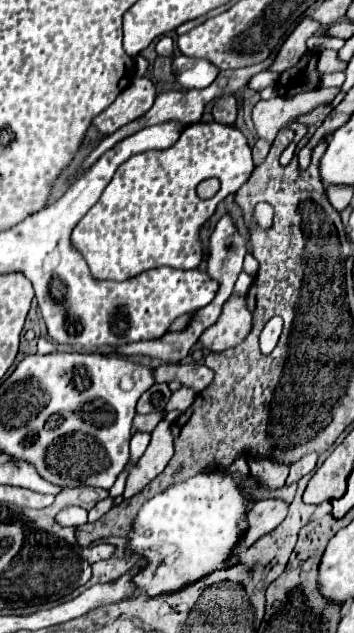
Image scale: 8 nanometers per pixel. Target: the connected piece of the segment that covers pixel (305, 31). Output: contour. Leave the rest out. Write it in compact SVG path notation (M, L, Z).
M306 16L294 30L292 34L286 38L286 42L280 46L274 64L270 66L272 72L284 72L292 66L296 66L296 62L300 60L300 56L308 50L306 48L306 40L320 28L320 24L316 20L312 20L310 16Z

